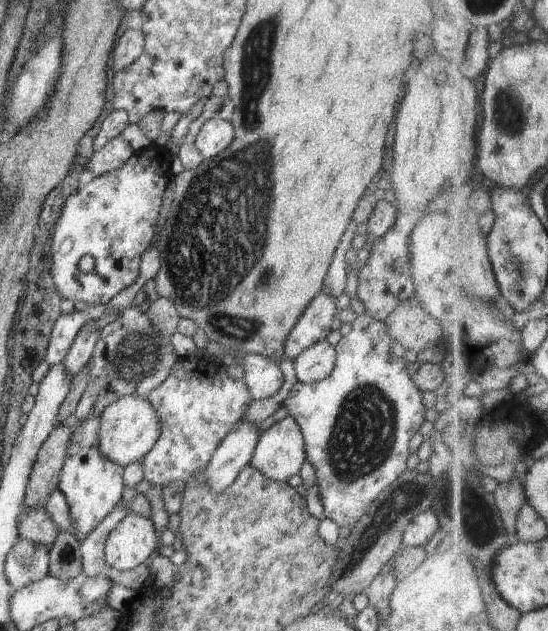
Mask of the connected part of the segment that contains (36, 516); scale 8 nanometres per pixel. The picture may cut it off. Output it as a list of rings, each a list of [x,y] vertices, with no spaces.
[[[40,508],[40,510],[26,510],[26,512],[20,513],[18,532],[22,538],[52,548],[52,544],[58,536],[58,531],[59,528],[43,508]]]

